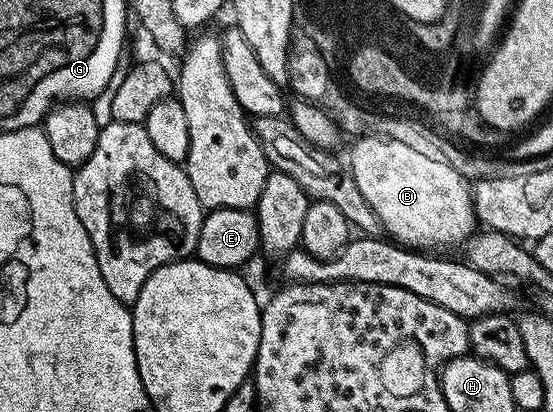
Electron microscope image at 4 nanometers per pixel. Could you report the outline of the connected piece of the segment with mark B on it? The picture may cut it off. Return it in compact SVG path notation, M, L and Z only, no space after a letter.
M373 134L355 139L353 144L349 167L354 181L356 186L360 186L360 194L368 198L368 206L376 210L376 218L380 218L385 235L391 241L415 250L442 250L445 244L461 246L469 236L474 235L476 217L472 188L455 165L446 164L436 156L420 154L412 150L412 146L404 146L404 142Z

